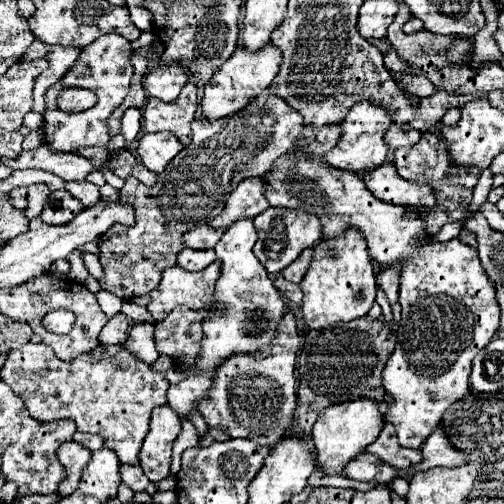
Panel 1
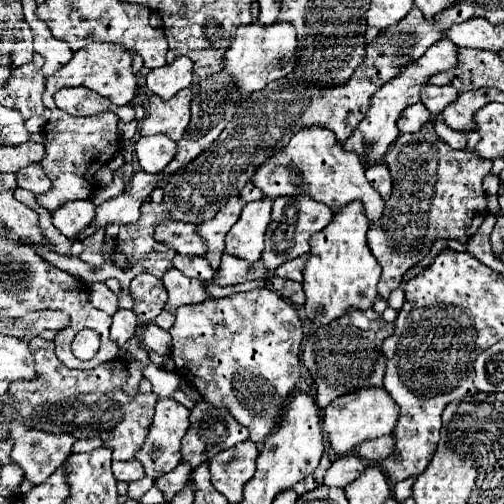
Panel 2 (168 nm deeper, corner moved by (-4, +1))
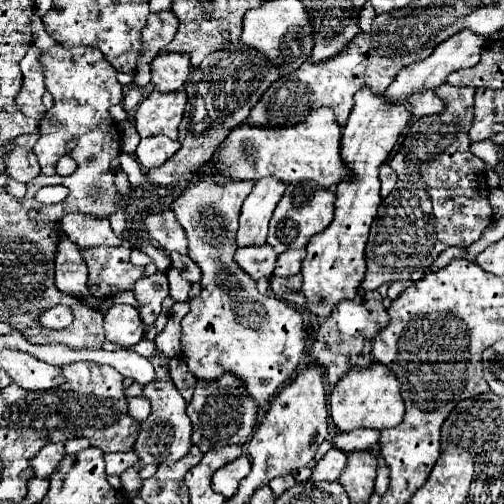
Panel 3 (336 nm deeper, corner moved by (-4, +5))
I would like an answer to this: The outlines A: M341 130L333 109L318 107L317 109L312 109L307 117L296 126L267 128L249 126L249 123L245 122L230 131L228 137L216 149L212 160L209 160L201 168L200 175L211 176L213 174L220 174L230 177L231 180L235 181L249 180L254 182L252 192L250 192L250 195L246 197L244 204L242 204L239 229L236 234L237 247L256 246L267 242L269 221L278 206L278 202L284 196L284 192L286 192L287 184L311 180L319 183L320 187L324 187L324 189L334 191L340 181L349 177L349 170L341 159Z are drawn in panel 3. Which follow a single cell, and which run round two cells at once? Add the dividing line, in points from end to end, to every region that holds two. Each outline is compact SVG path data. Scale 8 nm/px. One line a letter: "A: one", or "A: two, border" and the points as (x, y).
A: two, border (254, 182), (264, 176), (275, 175), (287, 183)

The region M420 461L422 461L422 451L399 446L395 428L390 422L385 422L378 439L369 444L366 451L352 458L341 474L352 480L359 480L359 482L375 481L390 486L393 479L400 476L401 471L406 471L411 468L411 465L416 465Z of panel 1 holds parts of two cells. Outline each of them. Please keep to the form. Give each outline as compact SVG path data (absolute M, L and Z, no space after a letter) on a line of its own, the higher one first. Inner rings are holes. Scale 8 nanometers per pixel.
M390 422L384 423L378 439L366 447L366 452L383 460L388 467L397 468L400 472L422 461L422 451L399 446L395 428Z
M364 451L352 458L341 474L352 480L359 480L359 482L375 481L390 486L393 479L400 476L400 471L397 468L388 467L383 460Z

